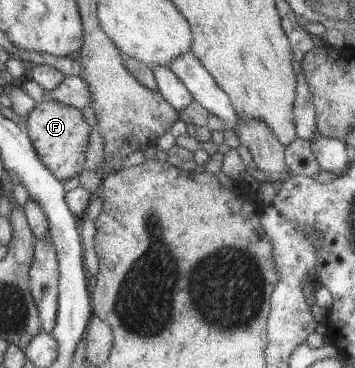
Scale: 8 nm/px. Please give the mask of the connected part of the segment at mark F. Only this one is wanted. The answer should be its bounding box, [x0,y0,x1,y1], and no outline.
[23,99,88,182]

